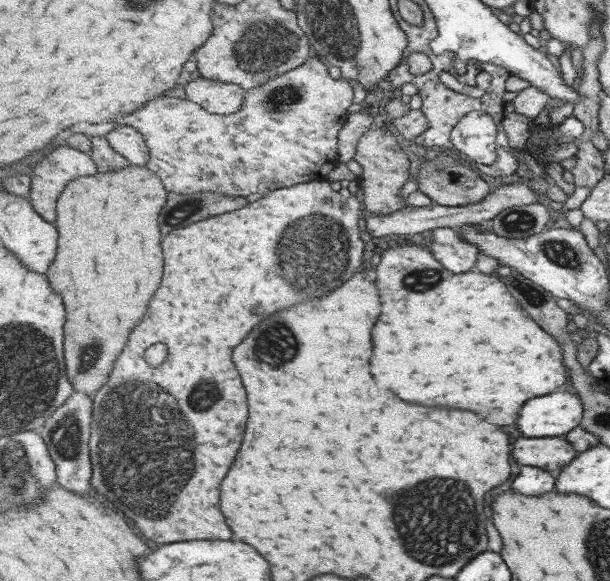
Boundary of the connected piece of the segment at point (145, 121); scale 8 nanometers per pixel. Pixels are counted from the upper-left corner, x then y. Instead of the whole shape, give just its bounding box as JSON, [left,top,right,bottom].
[115,57,353,197]

